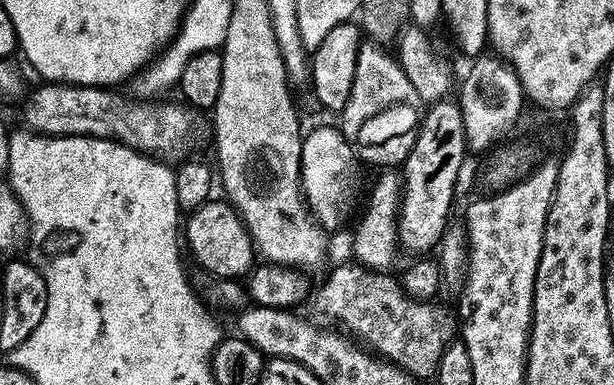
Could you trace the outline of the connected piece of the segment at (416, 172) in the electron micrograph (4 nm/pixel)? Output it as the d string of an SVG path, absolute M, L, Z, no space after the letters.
M446 98L440 103L431 104L416 132L414 149L402 165L400 245L412 257L424 257L435 252L444 240L444 234L453 222L452 202L458 199L456 186L465 174L464 162L468 158L466 121L459 102Z

